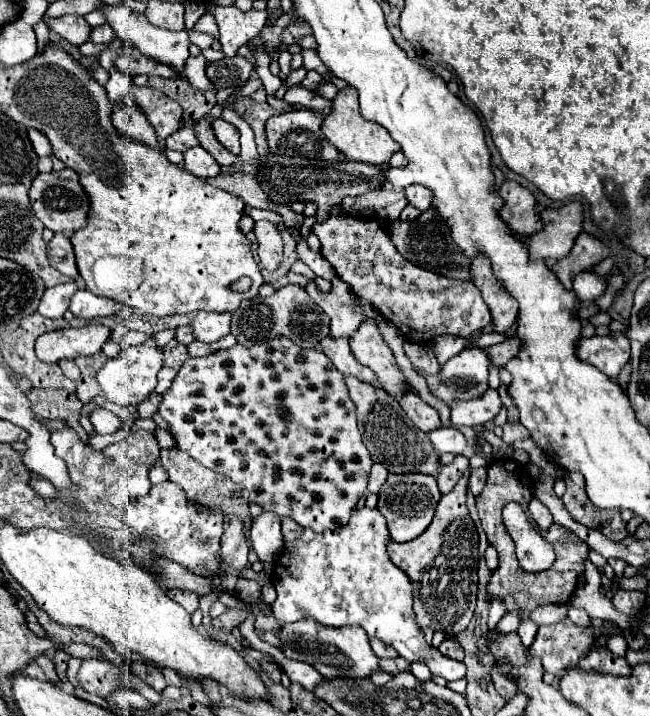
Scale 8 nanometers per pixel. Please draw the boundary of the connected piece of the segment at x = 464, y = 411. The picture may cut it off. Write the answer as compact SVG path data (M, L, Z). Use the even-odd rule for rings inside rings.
M489 389L481 397L473 401L453 401L451 407L451 417L449 421L455 427L477 427L485 425L487 421L491 423L497 413L501 411L501 399L495 389Z

